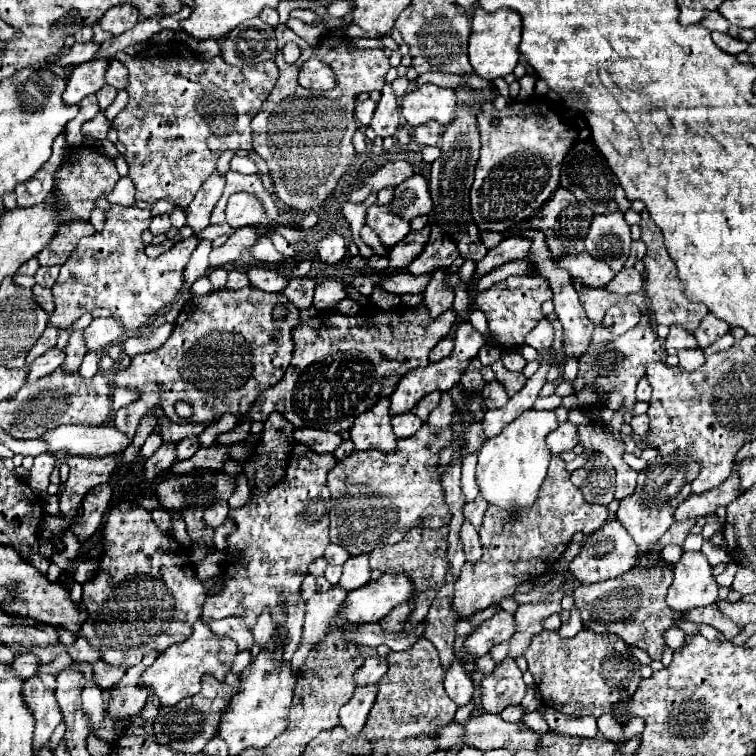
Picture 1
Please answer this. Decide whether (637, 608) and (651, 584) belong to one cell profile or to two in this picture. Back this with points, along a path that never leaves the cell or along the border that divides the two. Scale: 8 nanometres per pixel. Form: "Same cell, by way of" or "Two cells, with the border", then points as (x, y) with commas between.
Same cell, by way of (640, 595)

